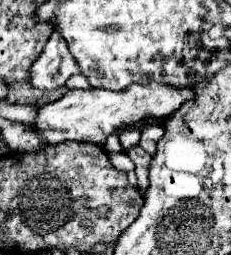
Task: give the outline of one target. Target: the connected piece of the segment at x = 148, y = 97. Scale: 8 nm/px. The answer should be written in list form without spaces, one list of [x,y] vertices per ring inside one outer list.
[[[158,81],[148,85],[134,83],[124,91],[106,91],[106,89],[90,89],[90,91],[68,91],[62,99],[46,105],[38,113],[36,129],[48,139],[48,143],[56,145],[60,141],[86,141],[94,145],[106,143],[108,135],[118,129],[142,125],[146,119],[150,121],[168,121],[186,101],[194,99],[194,89],[190,87],[170,87]]]

